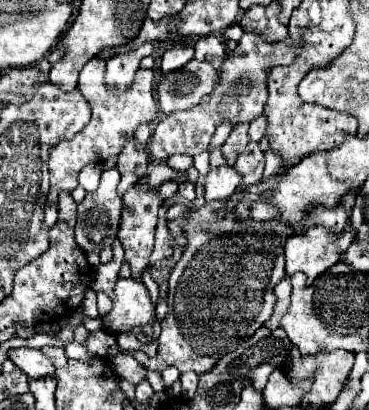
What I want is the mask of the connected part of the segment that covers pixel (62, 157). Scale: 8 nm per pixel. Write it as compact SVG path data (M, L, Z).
M91 59L79 73L79 89L85 97L89 97L89 105L93 107L93 117L77 133L77 137L69 141L59 141L49 157L49 173L51 173L51 189L47 195L47 205L45 205L45 225L53 227L57 221L57 195L59 191L73 191L77 187L77 173L91 163L103 163L111 155L119 155L121 149L125 147L125 141L133 137L137 125L151 123L157 115L157 103L153 99L153 71L151 69L139 69L135 73L133 85L125 93L113 93L105 83L103 83L103 61L101 59Z

